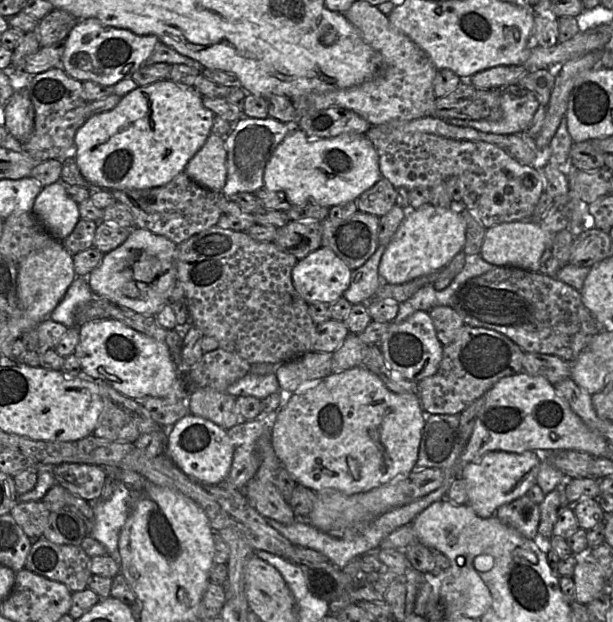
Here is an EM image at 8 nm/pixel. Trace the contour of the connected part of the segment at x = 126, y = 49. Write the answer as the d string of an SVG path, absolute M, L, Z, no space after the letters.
M95 18L79 20L65 39L60 67L69 77L80 82L114 86L143 66L158 42L160 40L156 35L138 35L129 29L106 25Z

